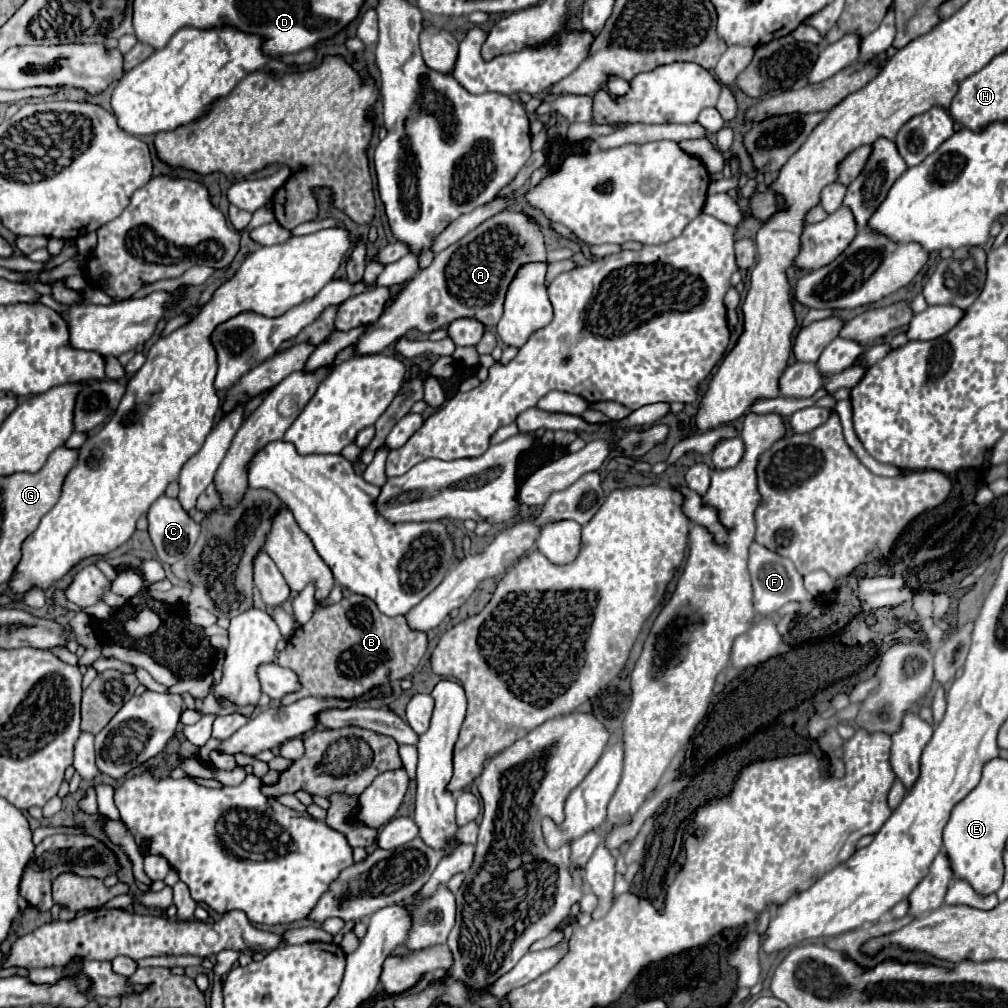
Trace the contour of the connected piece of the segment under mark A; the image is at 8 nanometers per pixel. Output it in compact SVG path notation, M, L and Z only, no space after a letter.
M502 211L486 219L464 239L440 251L430 267L418 271L396 295L388 311L382 313L382 317L360 337L356 349L340 351L334 365L354 355L382 353L390 343L404 337L410 329L432 333L436 329L446 329L454 319L462 317L474 317L486 327L494 327L504 311L508 283L512 283L516 271L524 263L534 261L546 261L544 237L538 223L530 221L522 211Z

